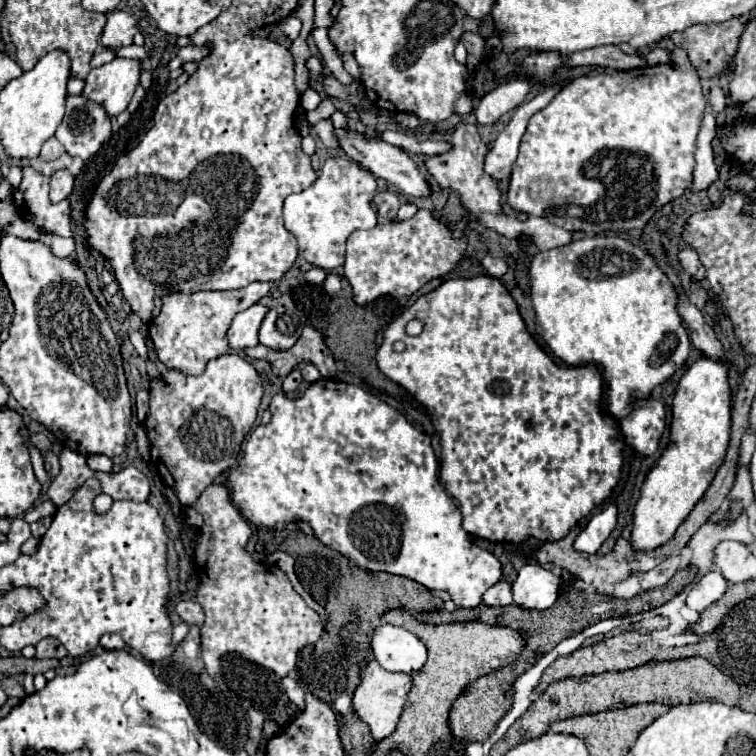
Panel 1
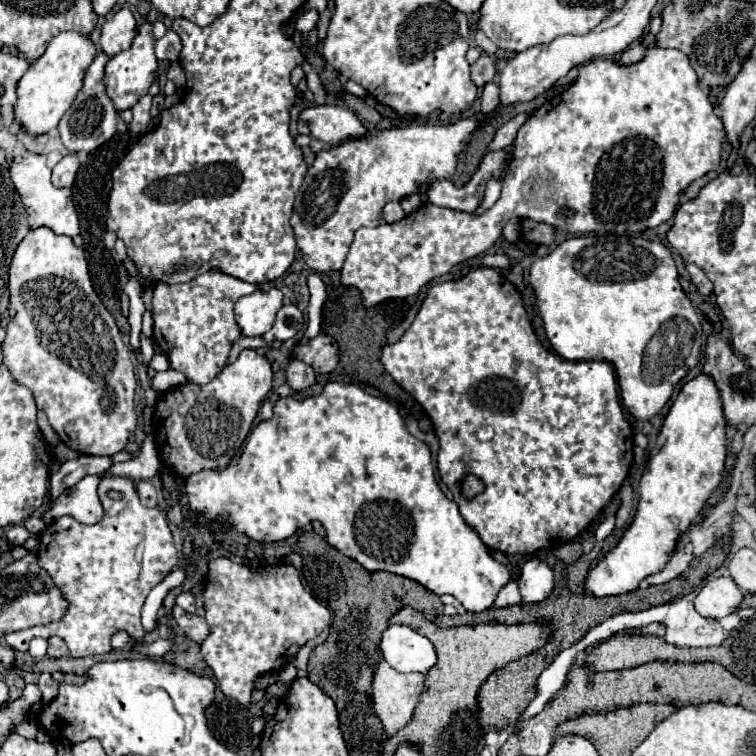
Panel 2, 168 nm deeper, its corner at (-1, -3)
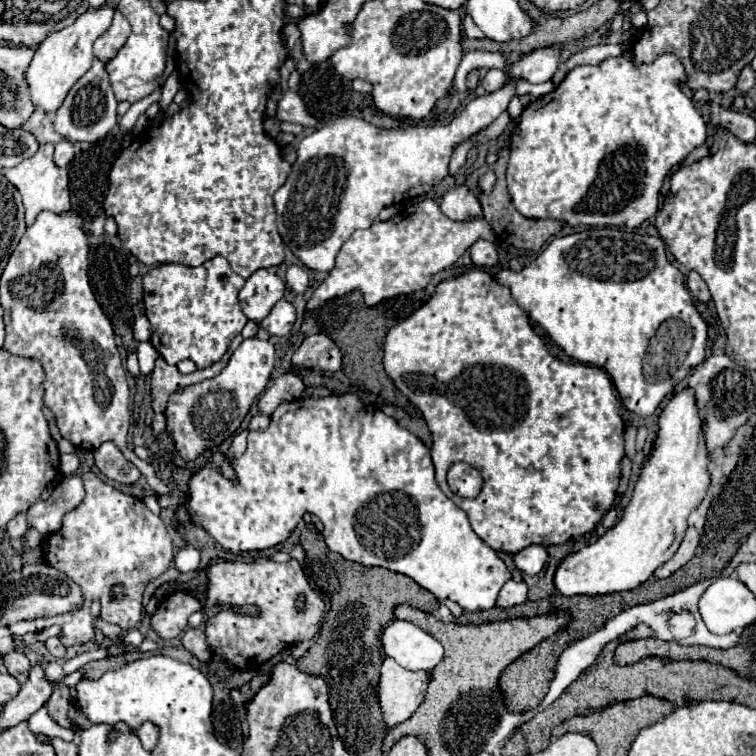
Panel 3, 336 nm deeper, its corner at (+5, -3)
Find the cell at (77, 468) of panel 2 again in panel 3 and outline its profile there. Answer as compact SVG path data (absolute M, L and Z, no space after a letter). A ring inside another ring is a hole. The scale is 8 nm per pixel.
M105 442L95 450L95 466L99 472L103 472L109 480L115 480L119 484L133 484L139 480L141 472L137 466L133 466L119 450L115 444Z

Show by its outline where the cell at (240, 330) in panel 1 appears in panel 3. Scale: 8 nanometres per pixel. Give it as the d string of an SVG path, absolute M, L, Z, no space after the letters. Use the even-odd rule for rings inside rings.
M265 268L257 270L239 292L243 314L247 320L261 324L271 308L283 298L283 292L285 284L277 274L271 274Z

